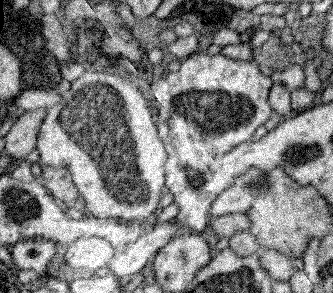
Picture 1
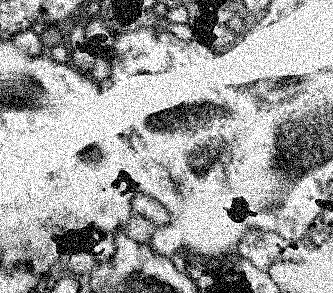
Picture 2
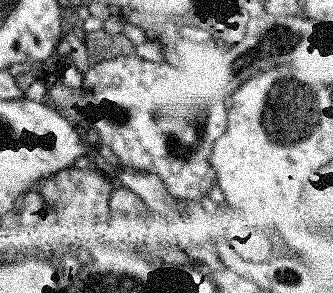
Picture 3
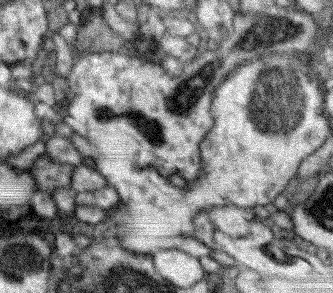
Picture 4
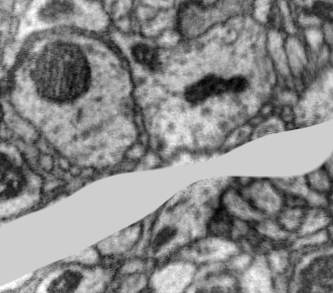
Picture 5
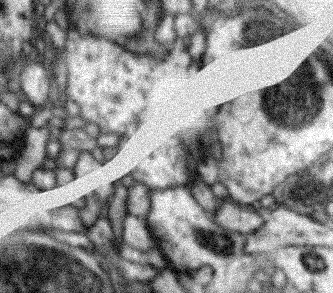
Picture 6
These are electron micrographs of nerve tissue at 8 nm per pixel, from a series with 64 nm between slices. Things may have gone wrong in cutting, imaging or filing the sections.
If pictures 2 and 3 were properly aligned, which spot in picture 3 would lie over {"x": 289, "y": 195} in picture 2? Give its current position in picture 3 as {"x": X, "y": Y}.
{"x": 269, "y": 177}

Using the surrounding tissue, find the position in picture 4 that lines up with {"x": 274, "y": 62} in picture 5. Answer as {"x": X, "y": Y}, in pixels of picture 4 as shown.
{"x": 66, "y": 100}

